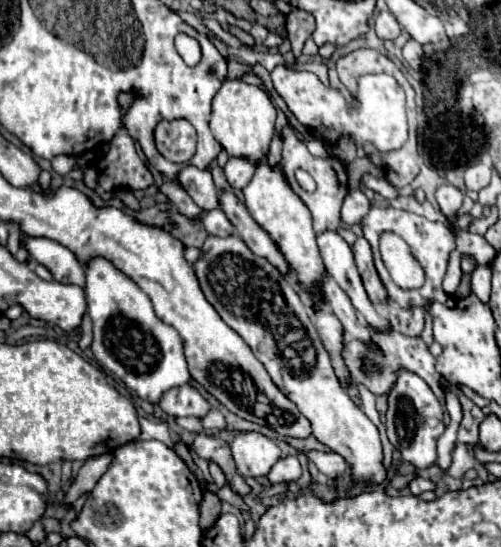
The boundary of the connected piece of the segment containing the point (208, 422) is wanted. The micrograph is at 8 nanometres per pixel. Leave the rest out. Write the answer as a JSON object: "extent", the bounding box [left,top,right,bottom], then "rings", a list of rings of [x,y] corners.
{"extent":[200,411,226,429],"rings":[[[210,411],[210,415],[206,415],[206,417],[202,417],[200,419],[200,423],[202,423],[202,427],[204,429],[226,429],[226,417],[220,413],[220,411]]]}

